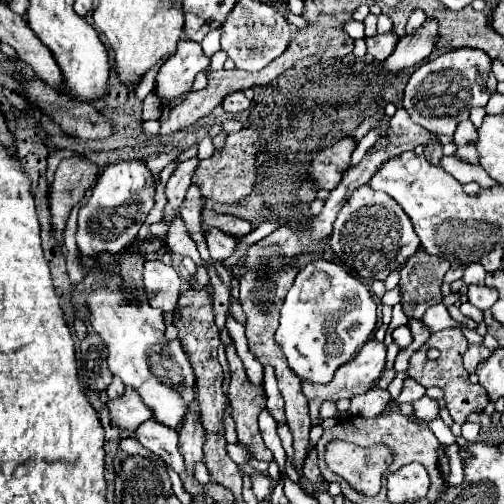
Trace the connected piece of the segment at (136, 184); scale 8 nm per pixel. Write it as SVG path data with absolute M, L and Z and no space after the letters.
M132 159L108 165L98 185L94 187L92 197L80 209L78 233L76 233L78 249L84 255L94 255L102 251L118 253L126 245L130 245L136 239L140 227L144 225L146 215L154 207L154 189L156 189L154 175L150 173L144 161Z

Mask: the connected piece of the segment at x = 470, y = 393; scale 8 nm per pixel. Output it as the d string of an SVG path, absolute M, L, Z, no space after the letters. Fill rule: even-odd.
M444 329L444 331L432 333L432 337L426 341L426 345L410 357L410 367L408 367L408 375L416 383L420 383L422 387L440 387L444 391L446 407L448 407L452 419L460 425L468 421L470 413L480 413L488 405L488 397L486 397L484 387L480 383L472 385L468 381L466 369L462 367L462 355L464 355L466 349L468 349L468 341L466 341L466 337L462 335L460 329ZM428 349L438 349L440 357L430 361L428 355L426 355Z

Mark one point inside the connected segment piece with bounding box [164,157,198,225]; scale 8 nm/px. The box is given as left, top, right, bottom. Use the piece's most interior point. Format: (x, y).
(182, 177)

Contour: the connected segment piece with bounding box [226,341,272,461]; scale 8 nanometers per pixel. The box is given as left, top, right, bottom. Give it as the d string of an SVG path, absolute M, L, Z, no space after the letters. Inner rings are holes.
M234 341L226 347L226 359L230 365L230 403L232 403L232 417L236 421L236 433L242 443L246 443L258 461L272 461L272 451L264 445L260 429L258 429L258 415L266 407L266 393L264 387L254 385L246 369L236 353Z

